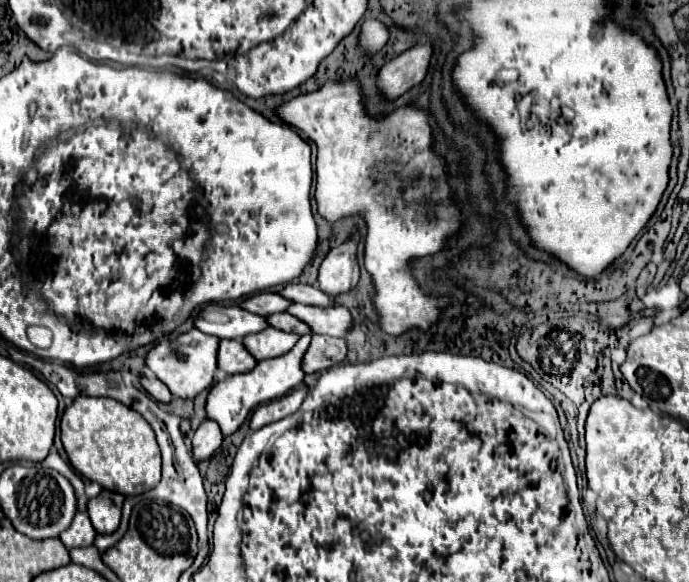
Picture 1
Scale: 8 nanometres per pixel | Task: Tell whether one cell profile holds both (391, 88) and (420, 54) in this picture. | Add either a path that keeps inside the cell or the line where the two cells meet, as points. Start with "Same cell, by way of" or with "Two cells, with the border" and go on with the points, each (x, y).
Same cell, by way of (406, 70)

